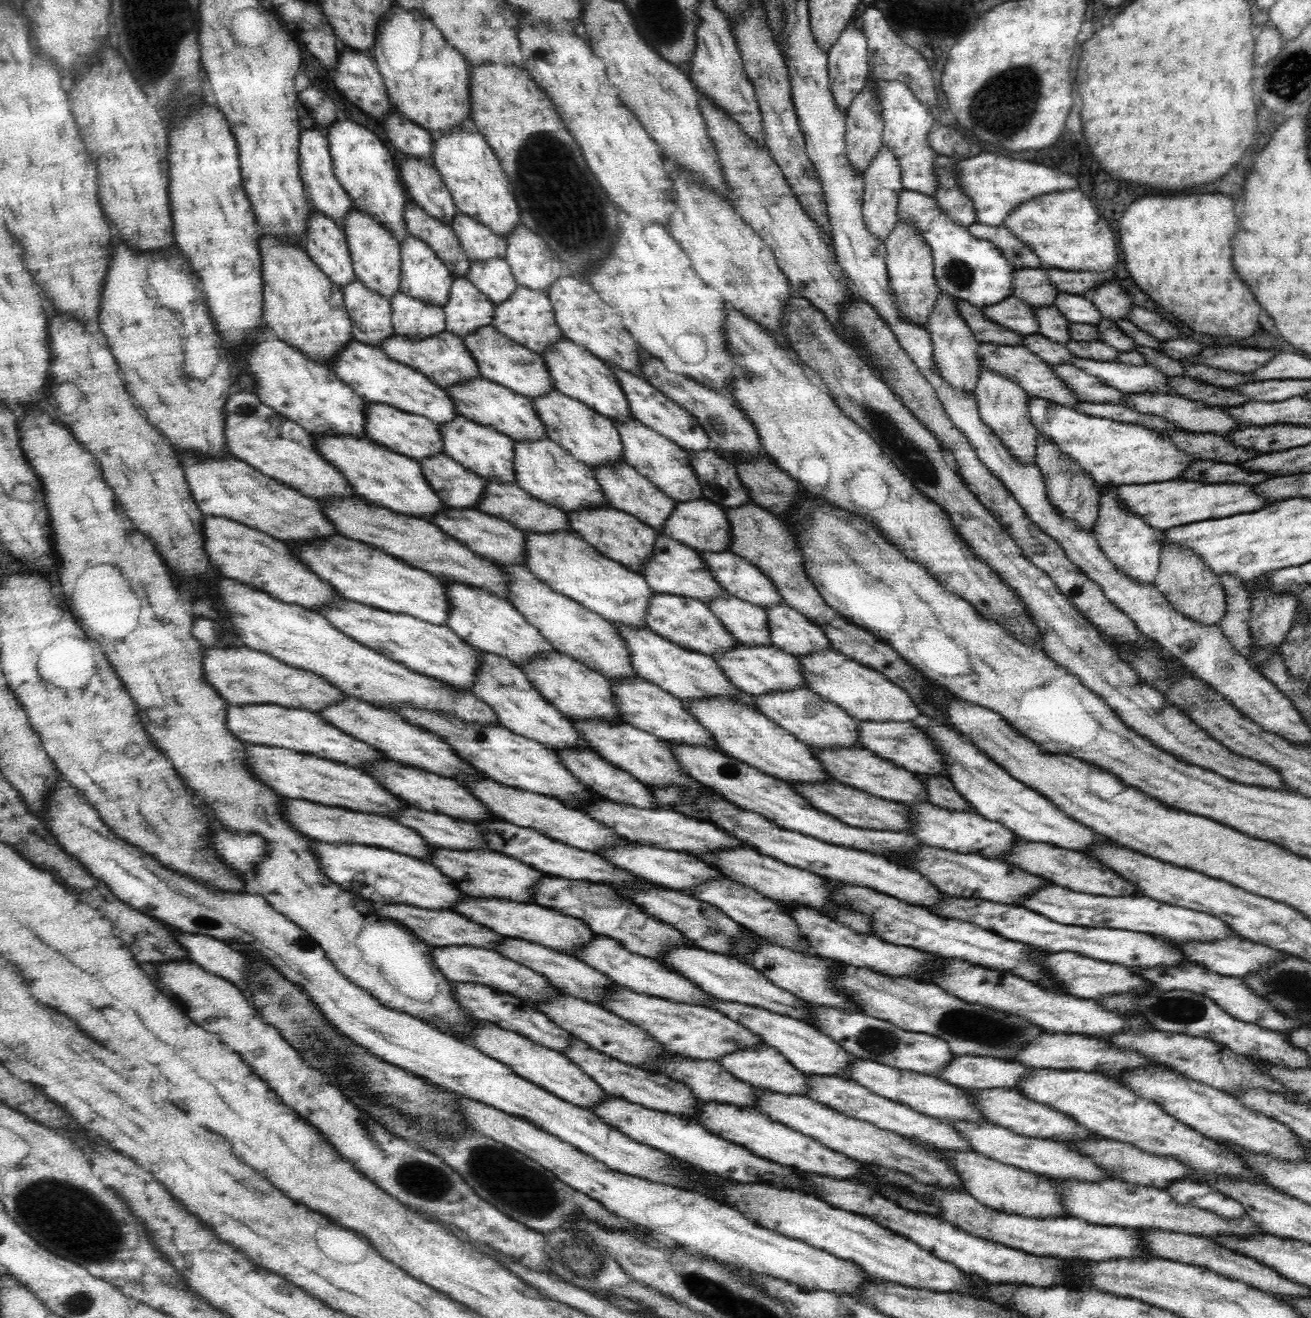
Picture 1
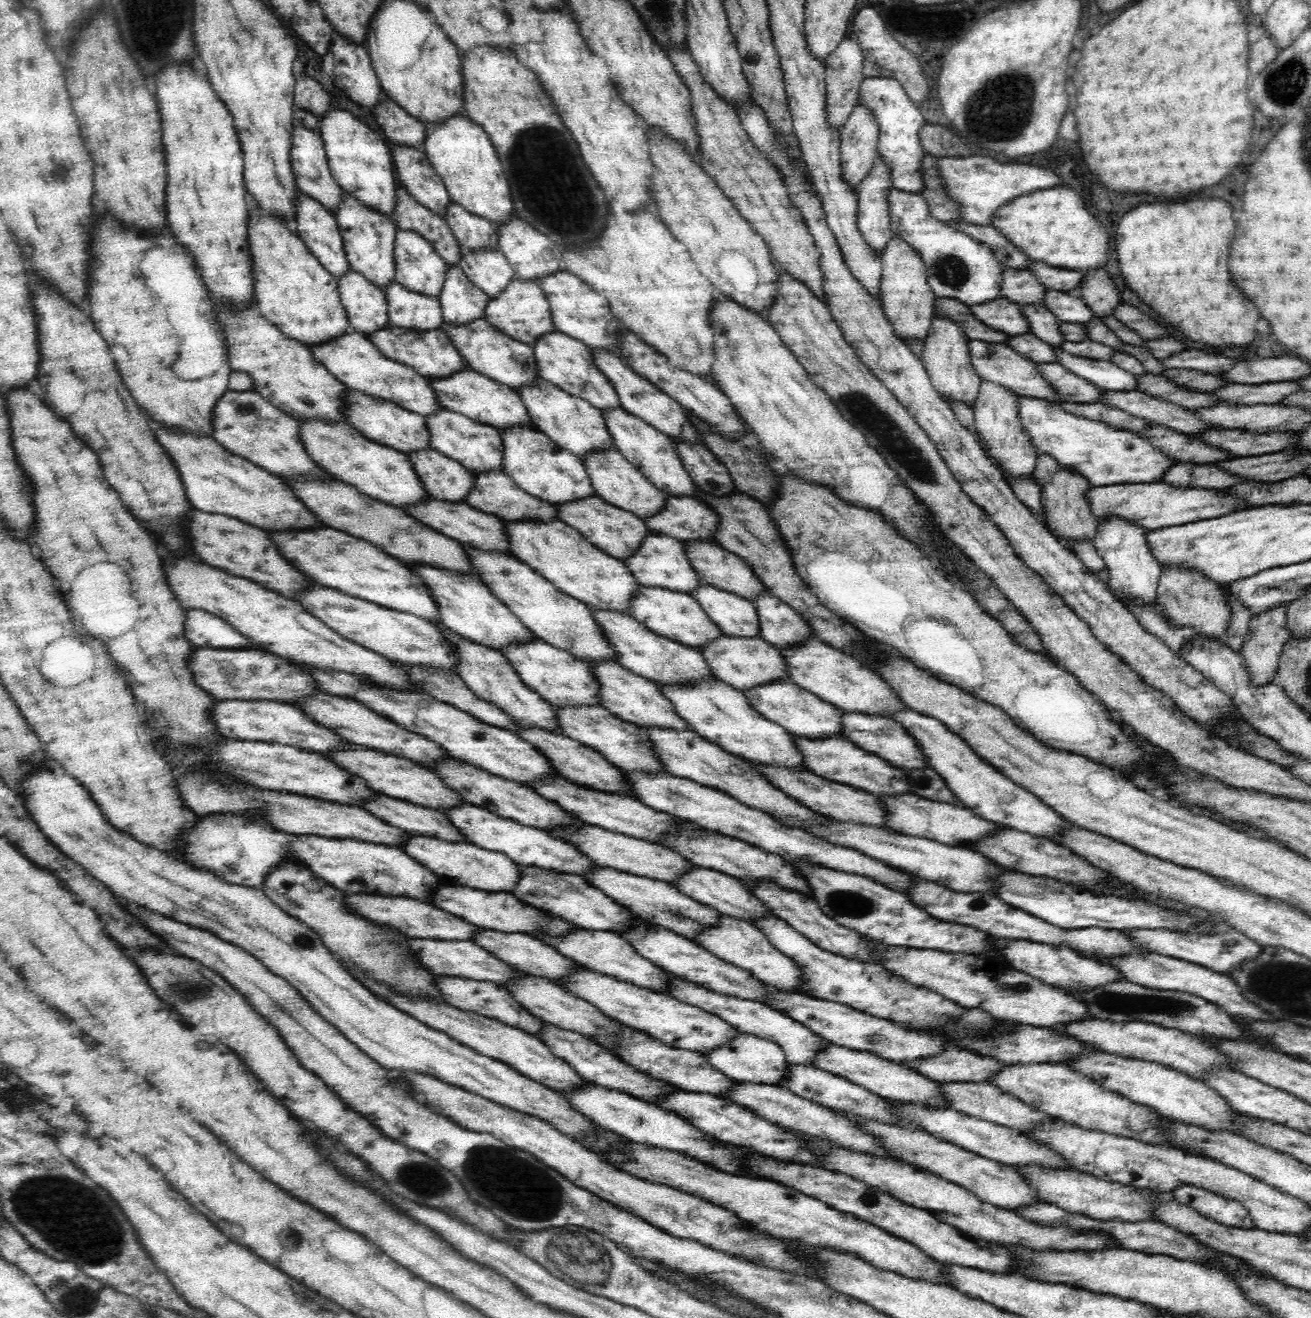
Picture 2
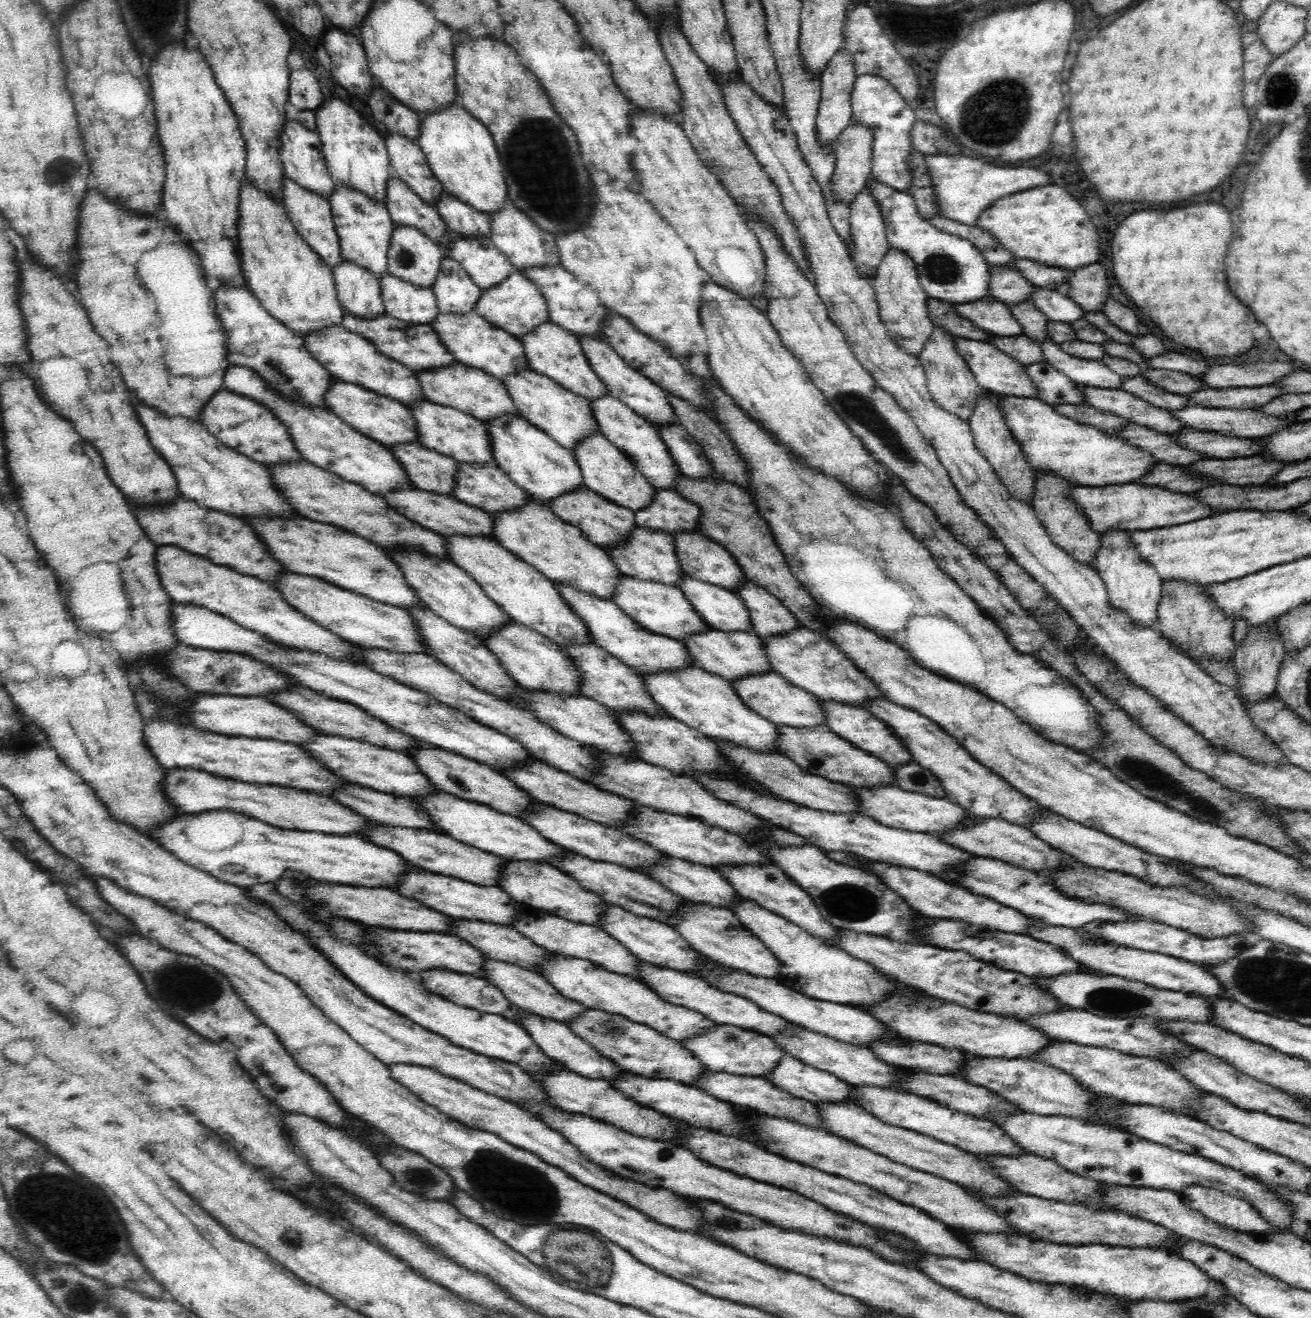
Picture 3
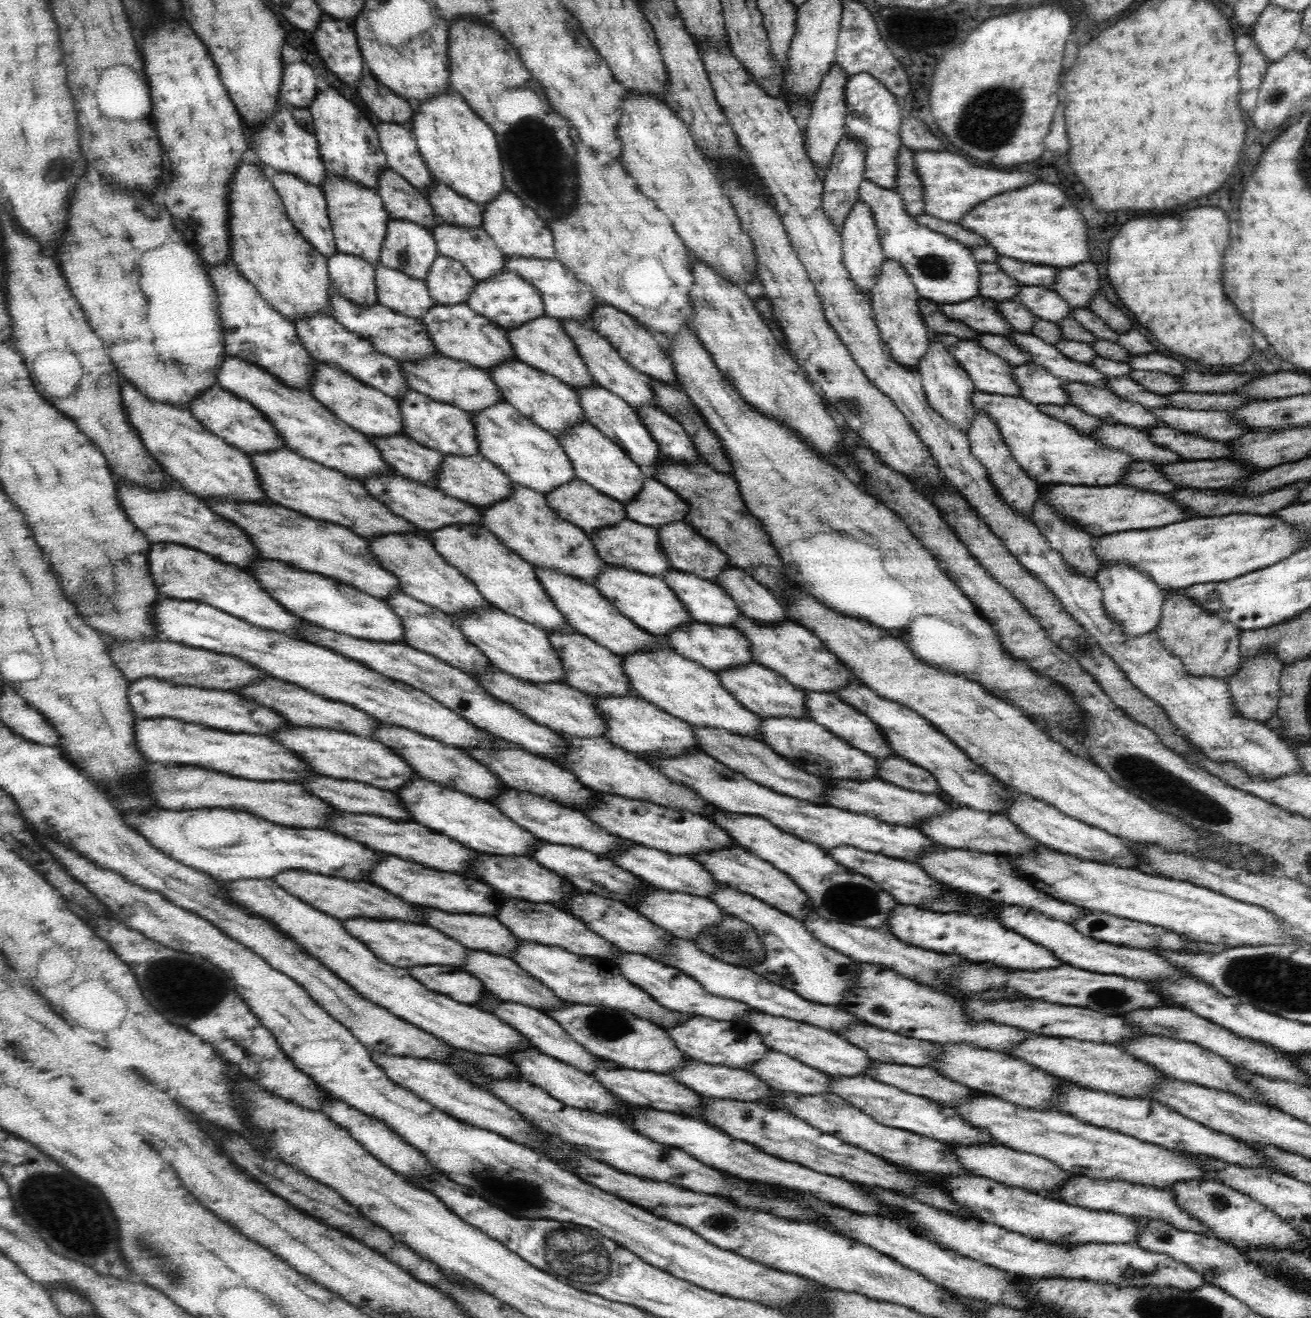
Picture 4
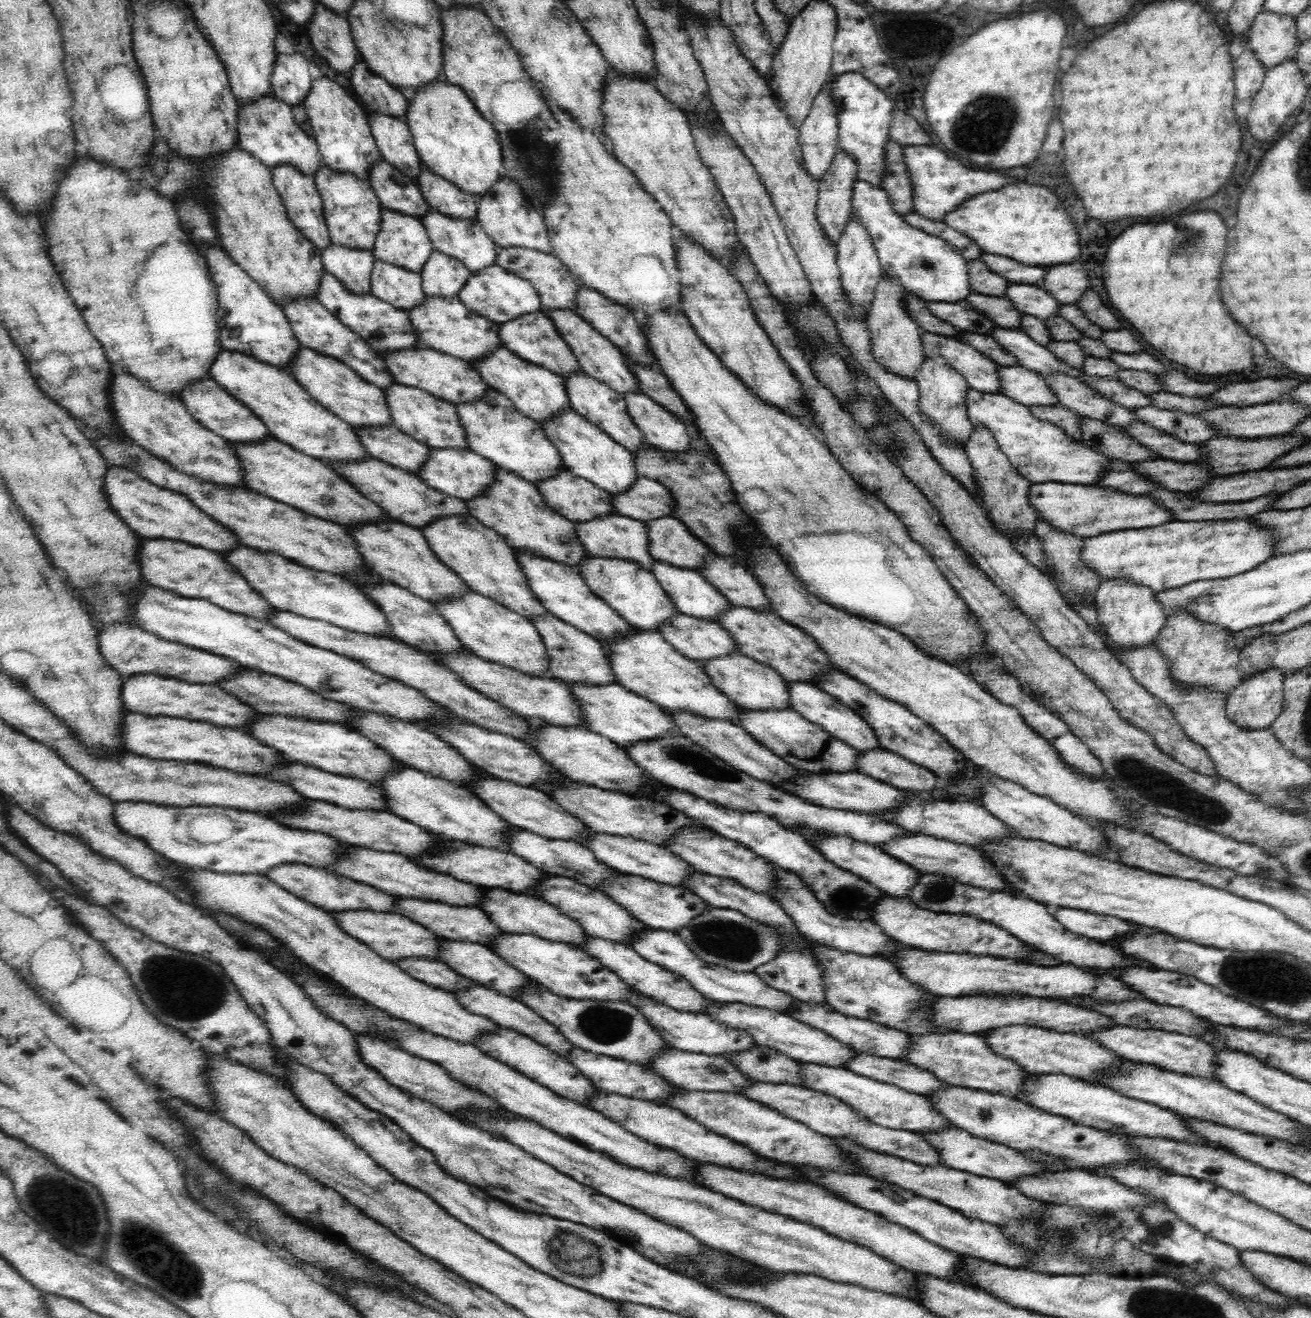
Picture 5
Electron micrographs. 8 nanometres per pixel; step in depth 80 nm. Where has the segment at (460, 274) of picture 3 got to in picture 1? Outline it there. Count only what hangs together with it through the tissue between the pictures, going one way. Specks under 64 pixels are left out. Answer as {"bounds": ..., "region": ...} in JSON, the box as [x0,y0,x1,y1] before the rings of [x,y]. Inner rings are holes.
{"bounds":[443,277,494,339],"region":[[[467,277],[454,278],[448,302],[443,306],[445,330],[463,339],[493,324],[494,303]]]}

